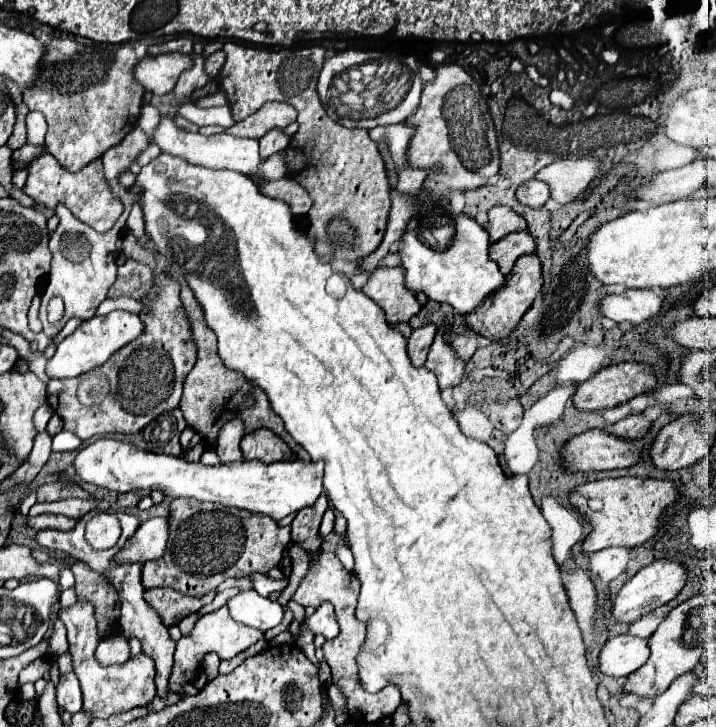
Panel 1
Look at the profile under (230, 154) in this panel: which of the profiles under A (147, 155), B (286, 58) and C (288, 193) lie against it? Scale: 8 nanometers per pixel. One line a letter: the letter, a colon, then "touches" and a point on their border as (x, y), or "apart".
A: touches (157, 145)
B: touches (287, 162)
C: touches (278, 179)

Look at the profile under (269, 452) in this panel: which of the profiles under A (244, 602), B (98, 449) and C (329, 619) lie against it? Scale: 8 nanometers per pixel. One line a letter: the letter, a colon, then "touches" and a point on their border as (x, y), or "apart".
A: apart
B: touches (267, 462)
C: apart

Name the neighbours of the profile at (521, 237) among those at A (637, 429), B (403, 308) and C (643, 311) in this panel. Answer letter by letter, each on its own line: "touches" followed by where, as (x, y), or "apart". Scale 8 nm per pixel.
A: apart
B: apart
C: apart

